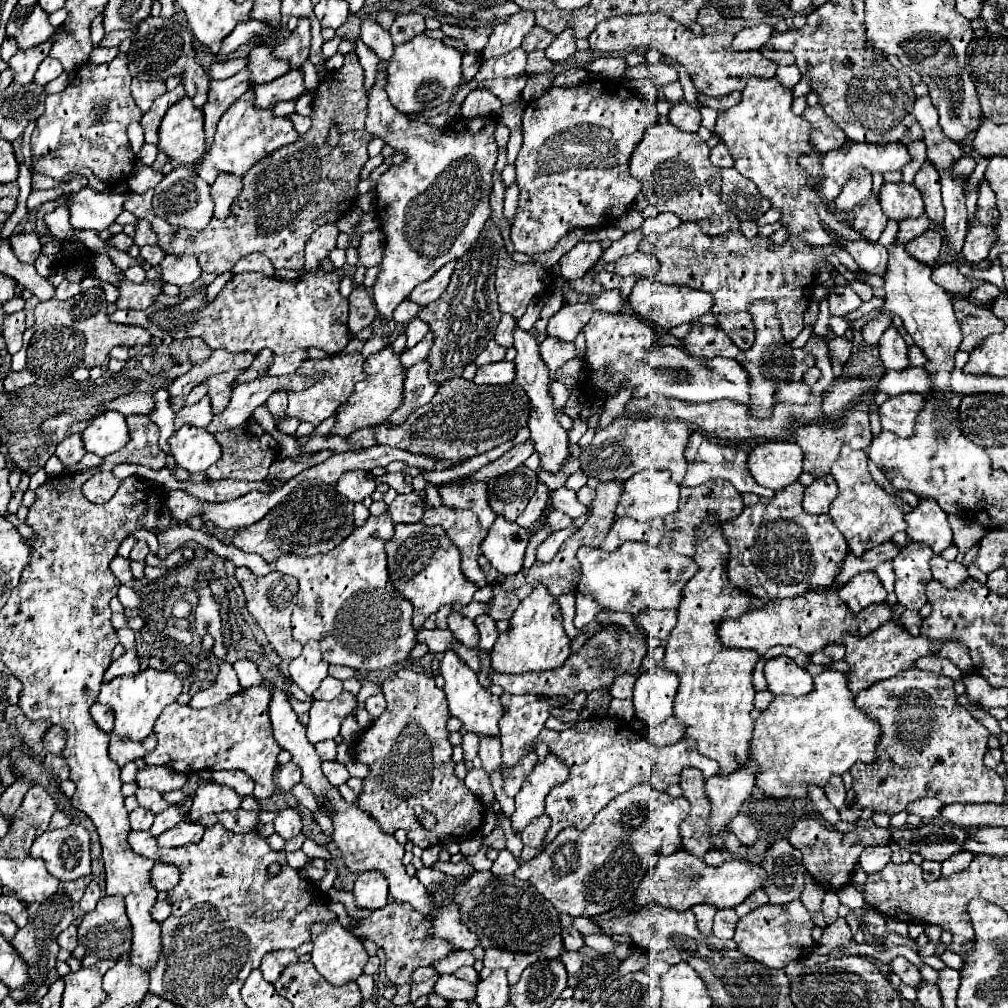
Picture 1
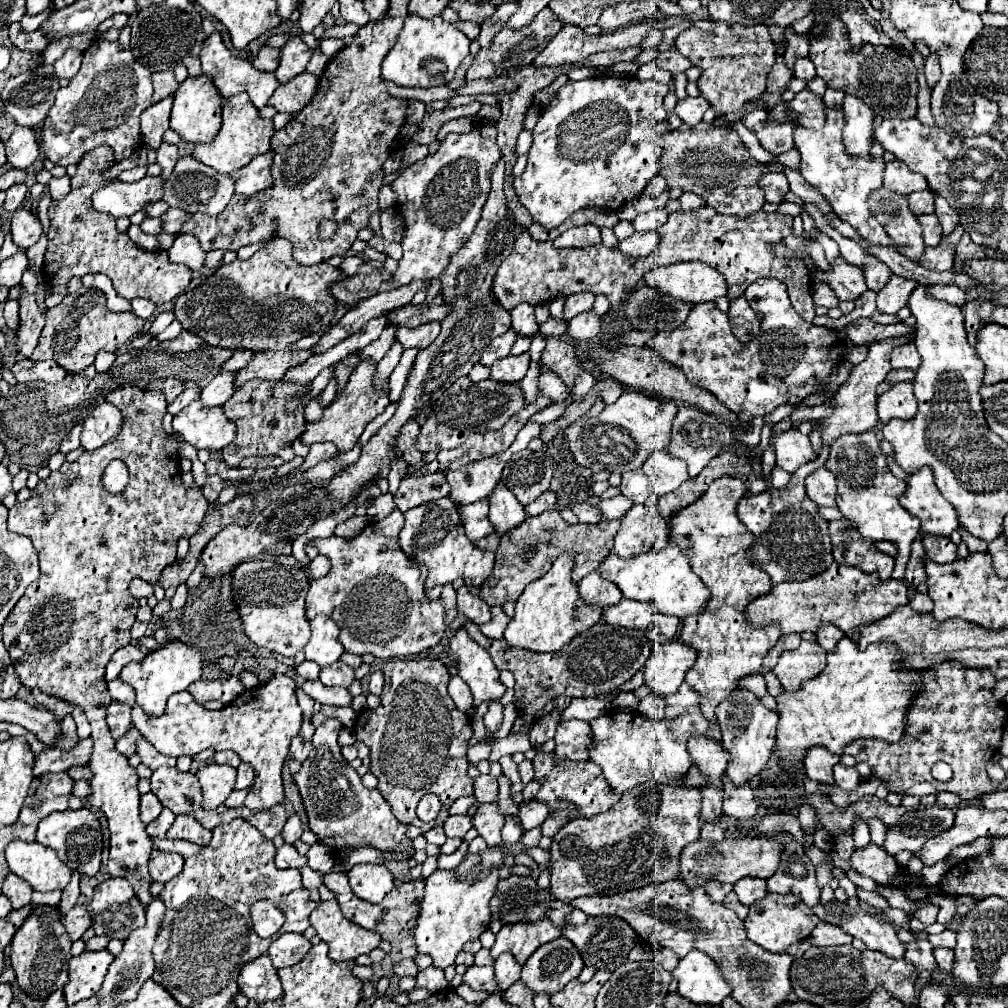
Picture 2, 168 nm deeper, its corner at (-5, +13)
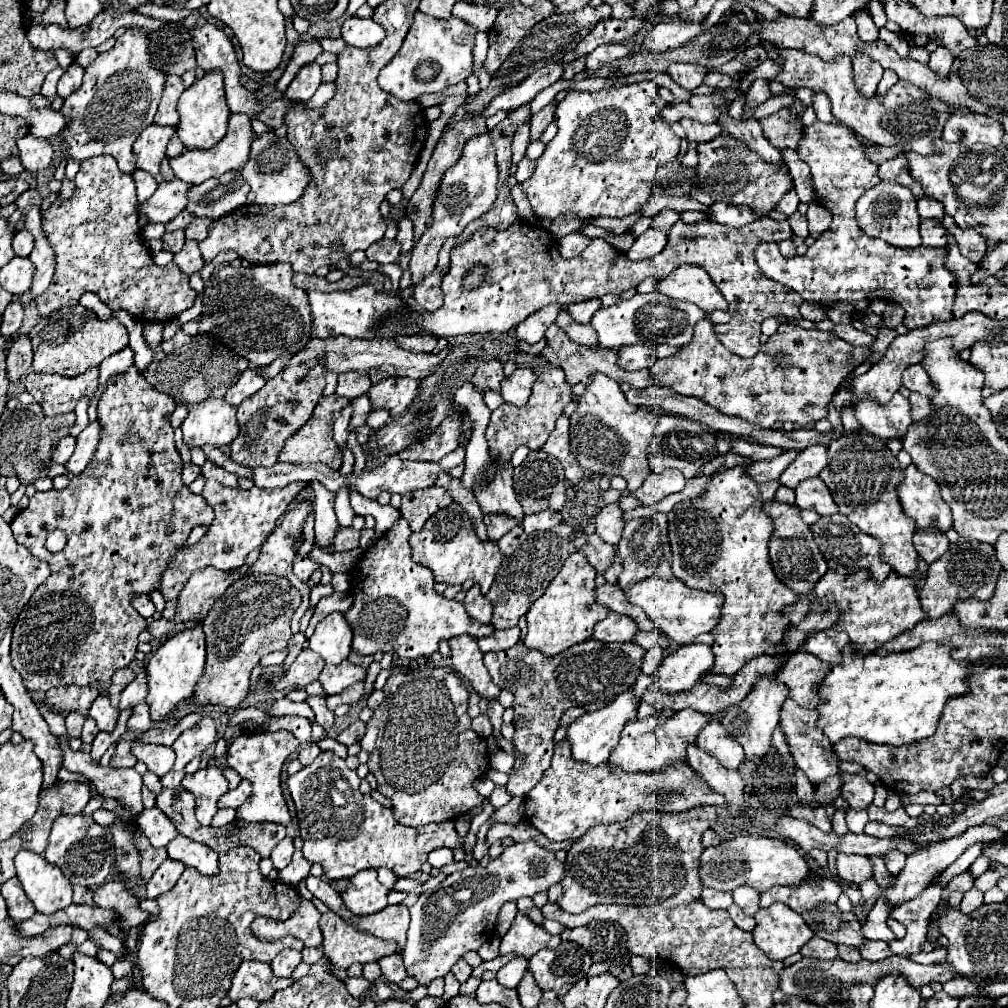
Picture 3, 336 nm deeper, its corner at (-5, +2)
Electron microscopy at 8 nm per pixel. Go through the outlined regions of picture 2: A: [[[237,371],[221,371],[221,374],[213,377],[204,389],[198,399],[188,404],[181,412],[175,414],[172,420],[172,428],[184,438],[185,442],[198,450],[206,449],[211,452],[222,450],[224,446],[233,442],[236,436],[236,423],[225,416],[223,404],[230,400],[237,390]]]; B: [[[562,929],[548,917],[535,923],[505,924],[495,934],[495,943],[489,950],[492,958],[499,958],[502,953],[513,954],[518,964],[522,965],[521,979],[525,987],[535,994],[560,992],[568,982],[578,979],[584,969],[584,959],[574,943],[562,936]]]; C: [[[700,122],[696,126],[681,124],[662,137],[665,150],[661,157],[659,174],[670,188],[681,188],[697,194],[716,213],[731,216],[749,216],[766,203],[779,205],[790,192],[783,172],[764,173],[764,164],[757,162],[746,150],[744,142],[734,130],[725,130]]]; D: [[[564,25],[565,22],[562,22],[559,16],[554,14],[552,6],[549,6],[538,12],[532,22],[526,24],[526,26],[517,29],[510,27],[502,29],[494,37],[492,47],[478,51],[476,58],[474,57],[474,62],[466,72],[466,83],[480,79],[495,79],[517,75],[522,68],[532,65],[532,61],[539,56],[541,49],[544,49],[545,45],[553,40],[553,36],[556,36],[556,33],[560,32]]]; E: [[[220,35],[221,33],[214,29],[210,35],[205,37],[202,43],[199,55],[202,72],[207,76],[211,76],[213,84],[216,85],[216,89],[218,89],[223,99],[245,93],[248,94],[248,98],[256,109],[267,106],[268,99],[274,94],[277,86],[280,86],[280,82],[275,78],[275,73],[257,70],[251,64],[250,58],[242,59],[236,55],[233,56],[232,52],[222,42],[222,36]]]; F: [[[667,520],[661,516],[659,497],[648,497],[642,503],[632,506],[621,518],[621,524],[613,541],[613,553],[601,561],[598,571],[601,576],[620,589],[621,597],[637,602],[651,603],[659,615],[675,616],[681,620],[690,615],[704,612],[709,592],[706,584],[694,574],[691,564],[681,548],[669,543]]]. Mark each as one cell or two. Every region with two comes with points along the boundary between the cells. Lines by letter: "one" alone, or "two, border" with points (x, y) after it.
A: two, border (199, 396), (201, 401), (208, 406), (222, 407)
B: two, border (561, 935), (542, 943), (522, 965)
C: two, border (765, 174), (759, 179), (759, 186), (763, 190), (766, 202)
D: one
E: one
F: two, border (668, 542), (658, 550), (652, 549), (628, 558), (613, 553)

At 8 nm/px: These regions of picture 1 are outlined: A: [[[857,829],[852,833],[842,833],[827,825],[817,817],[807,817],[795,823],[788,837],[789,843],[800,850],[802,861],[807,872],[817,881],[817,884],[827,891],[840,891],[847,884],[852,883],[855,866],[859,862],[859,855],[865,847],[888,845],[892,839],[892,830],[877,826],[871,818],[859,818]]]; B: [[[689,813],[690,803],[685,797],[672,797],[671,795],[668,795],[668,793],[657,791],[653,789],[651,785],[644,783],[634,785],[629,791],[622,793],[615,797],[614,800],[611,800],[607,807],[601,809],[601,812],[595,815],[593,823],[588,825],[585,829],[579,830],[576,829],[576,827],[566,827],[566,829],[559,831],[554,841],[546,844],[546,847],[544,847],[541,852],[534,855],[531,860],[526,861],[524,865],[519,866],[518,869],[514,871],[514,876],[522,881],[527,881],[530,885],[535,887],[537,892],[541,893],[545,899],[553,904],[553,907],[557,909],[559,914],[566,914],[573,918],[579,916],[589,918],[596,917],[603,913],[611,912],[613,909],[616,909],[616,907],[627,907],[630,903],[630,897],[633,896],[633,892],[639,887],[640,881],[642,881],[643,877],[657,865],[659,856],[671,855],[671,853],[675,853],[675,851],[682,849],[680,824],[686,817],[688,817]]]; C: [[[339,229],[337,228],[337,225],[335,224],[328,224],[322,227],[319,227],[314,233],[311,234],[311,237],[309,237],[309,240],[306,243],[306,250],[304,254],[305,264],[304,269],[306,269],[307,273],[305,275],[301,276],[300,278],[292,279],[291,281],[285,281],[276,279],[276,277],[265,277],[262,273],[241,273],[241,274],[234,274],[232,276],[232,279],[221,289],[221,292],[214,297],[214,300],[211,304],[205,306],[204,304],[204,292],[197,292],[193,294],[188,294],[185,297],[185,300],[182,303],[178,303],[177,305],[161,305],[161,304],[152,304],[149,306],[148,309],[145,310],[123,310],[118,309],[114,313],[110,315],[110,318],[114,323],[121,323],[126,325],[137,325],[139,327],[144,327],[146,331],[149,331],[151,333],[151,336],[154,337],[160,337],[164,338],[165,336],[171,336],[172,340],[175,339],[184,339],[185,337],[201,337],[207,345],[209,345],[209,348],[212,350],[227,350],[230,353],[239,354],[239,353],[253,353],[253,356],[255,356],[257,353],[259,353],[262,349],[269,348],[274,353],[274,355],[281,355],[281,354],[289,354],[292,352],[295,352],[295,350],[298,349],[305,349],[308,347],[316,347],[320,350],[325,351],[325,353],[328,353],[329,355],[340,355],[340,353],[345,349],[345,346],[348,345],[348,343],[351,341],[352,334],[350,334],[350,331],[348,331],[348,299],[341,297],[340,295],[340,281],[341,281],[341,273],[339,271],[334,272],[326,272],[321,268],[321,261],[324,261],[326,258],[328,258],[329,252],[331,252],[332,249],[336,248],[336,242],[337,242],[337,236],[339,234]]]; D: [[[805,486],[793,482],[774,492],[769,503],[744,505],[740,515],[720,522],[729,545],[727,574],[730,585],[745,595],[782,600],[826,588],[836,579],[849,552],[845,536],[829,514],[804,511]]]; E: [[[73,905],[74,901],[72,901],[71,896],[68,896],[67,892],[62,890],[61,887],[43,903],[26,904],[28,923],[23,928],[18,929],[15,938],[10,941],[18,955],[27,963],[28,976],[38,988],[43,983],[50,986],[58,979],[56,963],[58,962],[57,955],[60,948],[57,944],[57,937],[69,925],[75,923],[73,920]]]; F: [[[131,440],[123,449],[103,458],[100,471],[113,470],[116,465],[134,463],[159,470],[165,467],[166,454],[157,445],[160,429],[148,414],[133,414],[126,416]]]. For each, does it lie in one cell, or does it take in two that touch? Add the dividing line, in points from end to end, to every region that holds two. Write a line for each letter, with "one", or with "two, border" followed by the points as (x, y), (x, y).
A: one
B: one
C: one
D: one
E: one
F: one

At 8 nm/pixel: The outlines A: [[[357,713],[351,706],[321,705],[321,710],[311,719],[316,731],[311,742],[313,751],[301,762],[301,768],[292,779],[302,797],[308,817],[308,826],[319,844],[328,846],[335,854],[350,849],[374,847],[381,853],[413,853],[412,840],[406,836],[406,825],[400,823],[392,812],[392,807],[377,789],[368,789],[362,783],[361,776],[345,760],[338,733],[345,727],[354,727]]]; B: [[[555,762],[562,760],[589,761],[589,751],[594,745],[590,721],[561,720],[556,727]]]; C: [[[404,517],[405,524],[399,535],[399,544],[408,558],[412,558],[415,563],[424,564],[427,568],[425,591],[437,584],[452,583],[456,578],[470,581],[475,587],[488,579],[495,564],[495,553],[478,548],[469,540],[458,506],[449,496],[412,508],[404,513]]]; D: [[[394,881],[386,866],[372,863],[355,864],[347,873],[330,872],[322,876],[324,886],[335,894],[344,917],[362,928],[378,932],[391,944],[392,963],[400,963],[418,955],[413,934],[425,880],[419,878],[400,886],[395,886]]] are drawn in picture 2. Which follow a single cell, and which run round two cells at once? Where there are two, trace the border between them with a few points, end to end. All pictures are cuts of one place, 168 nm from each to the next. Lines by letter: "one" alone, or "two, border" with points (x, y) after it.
A: two, border (343, 725), (337, 718), (329, 718), (322, 721), (316, 727)
B: one
C: one
D: two, border (347, 873), (349, 887), (359, 897), (371, 903), (380, 901), (394, 885)

